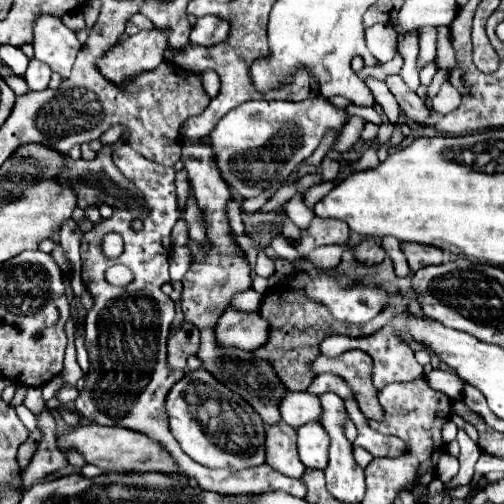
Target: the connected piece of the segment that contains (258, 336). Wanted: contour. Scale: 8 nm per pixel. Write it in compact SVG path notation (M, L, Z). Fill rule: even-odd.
M226 308L214 328L220 348L254 350L266 342L266 320L258 312L240 312Z

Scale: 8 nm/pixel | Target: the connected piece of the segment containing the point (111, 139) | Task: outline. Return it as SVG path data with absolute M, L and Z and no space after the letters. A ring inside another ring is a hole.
M116 125L115 127L112 127L106 131L99 140L103 146L111 145L117 142L122 137L124 132L126 132L126 128L120 125Z

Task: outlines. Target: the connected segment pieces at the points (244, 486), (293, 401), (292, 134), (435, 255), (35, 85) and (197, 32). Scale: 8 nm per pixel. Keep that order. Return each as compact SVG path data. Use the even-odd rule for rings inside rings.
M122 148L120 154L112 156L118 170L144 194L146 206L140 210L142 230L132 230L132 220L136 218L130 208L116 208L110 218L102 218L94 224L92 230L82 234L80 252L82 252L82 282L92 294L92 308L86 314L84 344L88 348L90 370L84 380L84 388L76 398L76 412L86 420L102 426L122 426L128 430L136 430L146 434L150 440L158 442L176 462L182 474L194 478L198 486L206 492L218 494L262 494L272 490L282 490L292 496L302 498L306 494L306 486L302 480L282 476L268 464L244 468L244 470L210 470L190 456L186 456L180 444L174 440L170 430L166 428L166 410L164 400L166 392L184 376L184 370L170 372L166 340L170 332L170 324L174 320L176 308L170 296L166 296L160 286L162 282L170 282L168 276L168 256L172 250L170 232L176 220L180 218L176 206L176 188L174 188L174 168L166 168L162 164L154 164L144 156L138 156L132 148ZM106 232L118 232L124 238L124 252L116 260L106 260L102 254L102 236ZM124 264L132 270L134 280L128 286L112 286L106 282L104 272L114 266Z
M286 392L278 404L282 420L290 424L292 428L298 428L310 420L318 420L320 414L320 404L318 396L308 394L308 392Z
M326 98L302 102L250 100L230 110L208 134L220 176L238 198L254 198L286 180L306 158L314 154L326 130L340 130L348 120L346 110L336 110Z
M402 244L402 250L406 252L406 260L412 272L416 272L418 268L430 266L430 264L442 264L440 248L426 248L424 244Z
M30 60L24 80L30 90L46 90L46 86L50 82L50 74L52 74L52 70L48 64L42 64L40 60Z
M202 16L202 18L198 18L198 22L194 24L194 28L190 32L190 42L212 46L212 44L226 40L226 36L228 36L226 20L222 20L218 16Z

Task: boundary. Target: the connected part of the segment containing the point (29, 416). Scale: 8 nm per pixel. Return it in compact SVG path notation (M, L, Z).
M24 404L16 406L16 412L18 412L18 418L28 426L28 430L34 430L36 428L36 416Z

